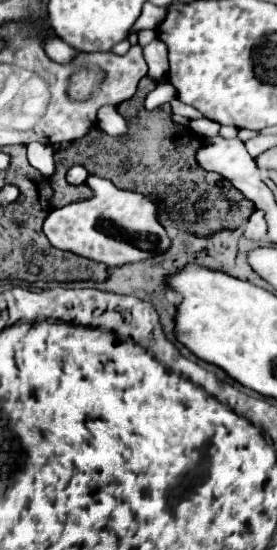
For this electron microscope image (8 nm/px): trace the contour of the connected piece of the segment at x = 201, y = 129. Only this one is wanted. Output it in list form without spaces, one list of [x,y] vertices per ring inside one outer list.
[[[199,118],[199,120],[191,120],[191,130],[199,136],[217,136],[219,134],[219,124],[207,118]]]

